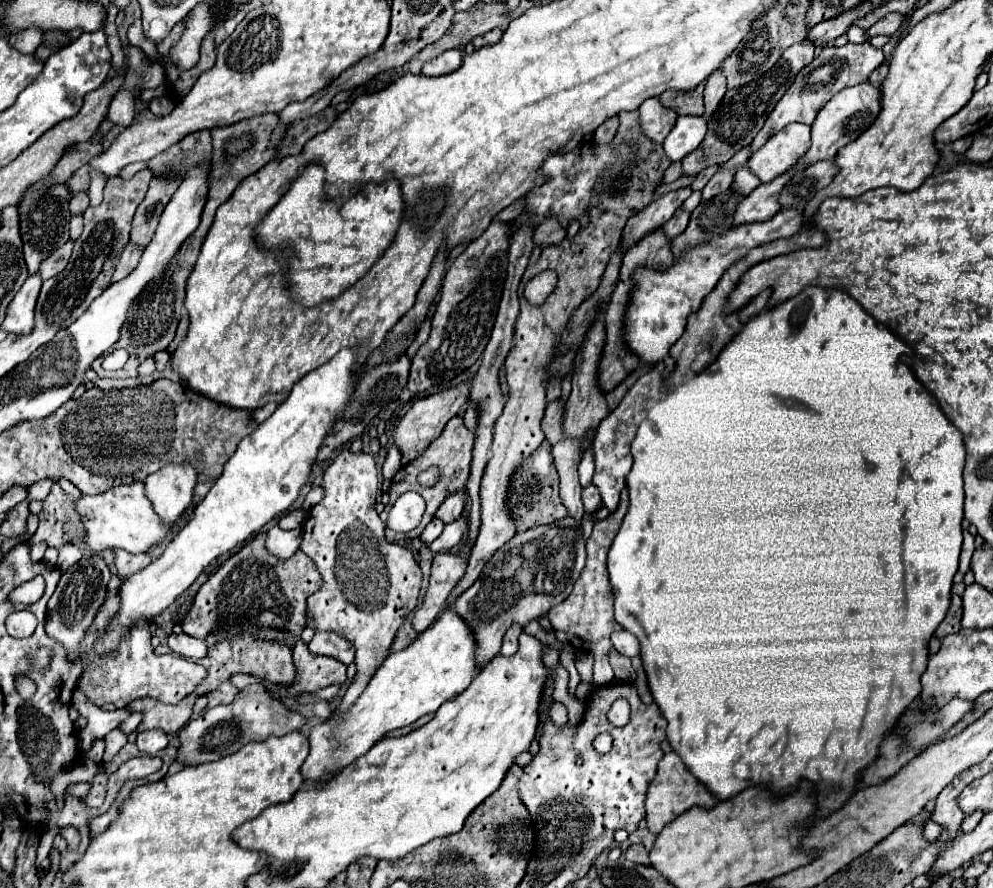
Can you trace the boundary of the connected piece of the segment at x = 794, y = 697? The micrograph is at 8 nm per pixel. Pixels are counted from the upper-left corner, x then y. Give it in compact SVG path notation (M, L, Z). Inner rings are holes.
M806 287L806 291L800 295L746 323L742 335L728 343L722 349L722 355L718 355L718 359L706 371L676 387L648 411L646 421L640 425L632 441L634 465L626 475L630 507L608 551L606 563L612 587L610 593L614 595L614 615L616 621L640 641L640 657L648 677L648 689L662 717L668 721L666 739L672 751L680 755L680 759L686 763L686 769L700 783L704 783L718 801L726 801L754 785L768 785L774 793L778 793L778 797L784 797L796 791L800 781L806 779L820 789L816 791L818 809L812 815L814 821L830 817L834 811L848 803L858 785L858 775L876 761L884 735L894 729L900 715L922 691L920 677L928 663L928 641L946 617L950 607L952 579L959 566L962 547L960 523L964 507L962 467L966 451L962 449L962 435L950 427L950 421L944 417L938 401L922 387L922 383L918 383L918 379L914 379L906 359L910 359L910 347L886 331L886 327L868 315L860 303L850 299L850 295L838 289ZM838 375L842 375L842 379L850 379L850 389L860 389L858 415L818 411L814 403L806 403L810 395L818 395L818 391L826 387L826 379L834 383ZM802 415L810 415L810 423L798 423L796 437L790 437L790 445L804 447L802 473L834 503L834 507L838 507L838 531L834 531L834 543L838 543L838 547L830 547L830 555L846 555L846 575L842 575L846 583L842 583L842 591L850 591L850 583L854 583L854 579L858 579L854 587L858 587L858 591L866 591L866 603L862 603L862 607L858 607L858 599L854 599L854 607L838 615L838 639L834 639L834 659L838 659L838 671L814 671L814 667L818 667L818 663L814 663L814 659L818 659L818 635L814 635L814 631L802 631L802 635L798 635L798 651L794 651L794 647L786 647L786 631L774 631L774 627L766 623L766 615L762 615L762 583L766 583L766 579L770 579L778 567L806 567L806 547L810 547L810 543L802 539L802 527L798 527L798 539L794 539L794 535L778 535L778 523L770 519L770 511L766 511L766 499L762 499L762 495L754 495L754 455L758 455L754 447L758 447L758 443L766 447L766 439L782 439L782 435L786 435L782 427L774 427L778 419L790 421ZM738 435L758 435L758 439L738 439ZM842 779L844 791L828 791L840 787Z

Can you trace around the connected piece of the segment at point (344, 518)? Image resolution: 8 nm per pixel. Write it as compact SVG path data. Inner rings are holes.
M344 447L344 451L340 451L338 457L332 461L332 465L326 469L322 487L326 489L326 495L310 511L310 517L304 525L304 537L300 549L314 561L314 565L322 575L322 587L308 599L308 613L312 613L316 631L334 631L356 647L358 673L354 683L348 687L342 703L338 705L336 709L338 713L338 711L346 711L356 701L356 697L364 691L366 683L370 681L372 673L388 657L398 627L404 623L406 615L416 607L420 583L422 583L422 571L416 559L412 557L410 549L388 543L384 539L386 525L380 521L374 509L376 493L378 493L378 477L376 477L376 461L372 455L368 453L356 455L352 451L346 451Z

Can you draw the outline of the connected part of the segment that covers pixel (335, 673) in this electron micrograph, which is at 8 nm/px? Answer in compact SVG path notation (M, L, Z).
M298 641L294 647L294 667L296 667L296 677L288 685L272 685L268 681L262 681L262 685L276 697L284 699L284 695L298 695L300 691L312 693L328 685L342 685L346 683L346 665L338 663L336 659L330 657L318 657L310 655L308 647L304 641Z

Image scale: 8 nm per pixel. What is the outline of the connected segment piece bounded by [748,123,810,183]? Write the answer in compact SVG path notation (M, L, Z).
M792 123L778 131L748 159L750 171L768 183L774 177L786 173L810 147L810 125Z

